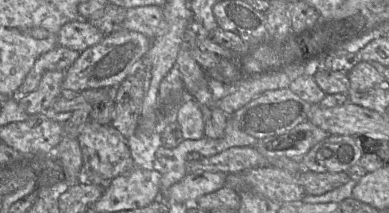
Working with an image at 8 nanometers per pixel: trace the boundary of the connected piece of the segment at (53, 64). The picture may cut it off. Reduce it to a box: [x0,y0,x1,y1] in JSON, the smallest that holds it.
[17,45,80,97]

